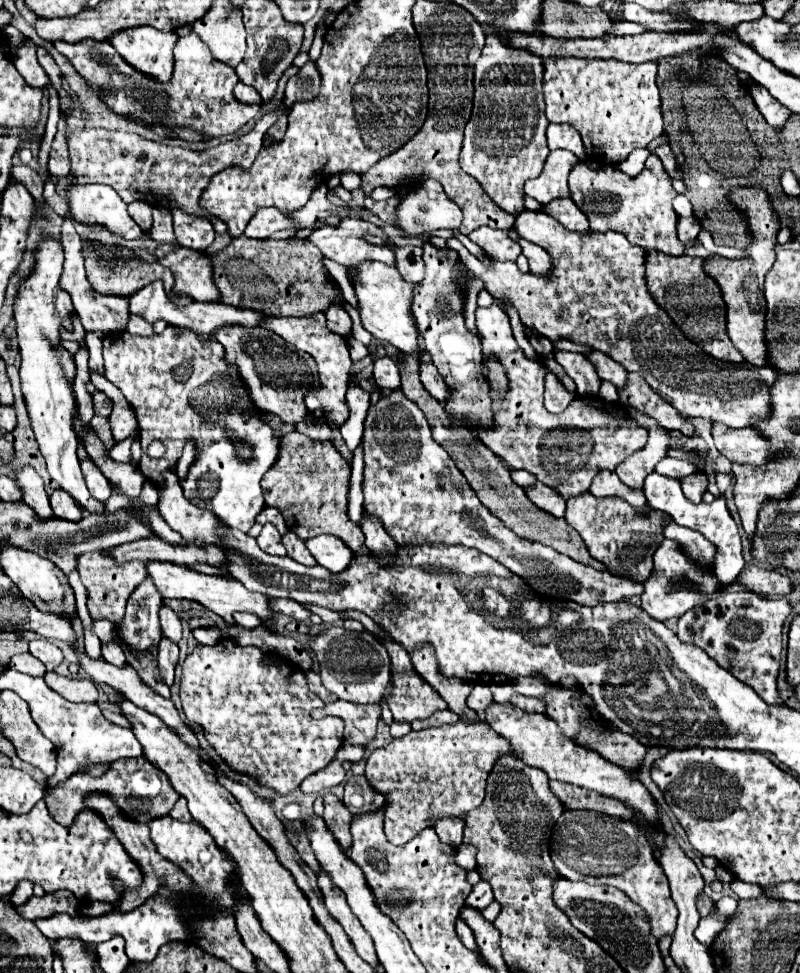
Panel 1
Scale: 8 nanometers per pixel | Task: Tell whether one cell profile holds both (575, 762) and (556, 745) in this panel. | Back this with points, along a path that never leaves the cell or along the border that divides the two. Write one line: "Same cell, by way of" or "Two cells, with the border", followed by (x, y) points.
Same cell, by way of (562, 764)

